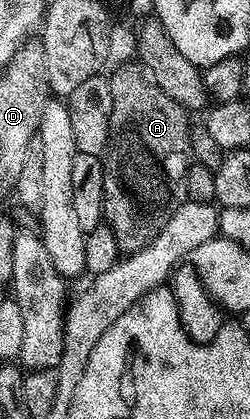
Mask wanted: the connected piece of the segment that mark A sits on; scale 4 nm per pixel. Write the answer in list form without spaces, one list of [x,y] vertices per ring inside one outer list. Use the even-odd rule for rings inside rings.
[[[139,68],[120,69],[108,77],[110,83],[110,131],[108,147],[102,154],[104,174],[102,195],[104,196],[103,224],[114,231],[121,254],[137,253],[146,247],[162,231],[168,221],[168,214],[188,200],[186,175],[192,151],[192,129],[188,125],[189,110],[183,109],[166,91],[162,91]]]

